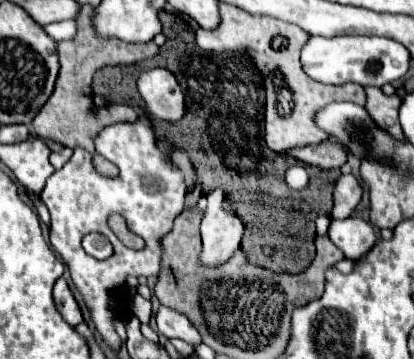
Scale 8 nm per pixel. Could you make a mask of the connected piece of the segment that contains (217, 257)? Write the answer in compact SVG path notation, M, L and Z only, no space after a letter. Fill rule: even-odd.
M212 191L206 195L208 209L202 217L202 253L198 257L204 269L224 265L234 251L240 247L244 223L240 217L228 213L220 203L220 191Z

